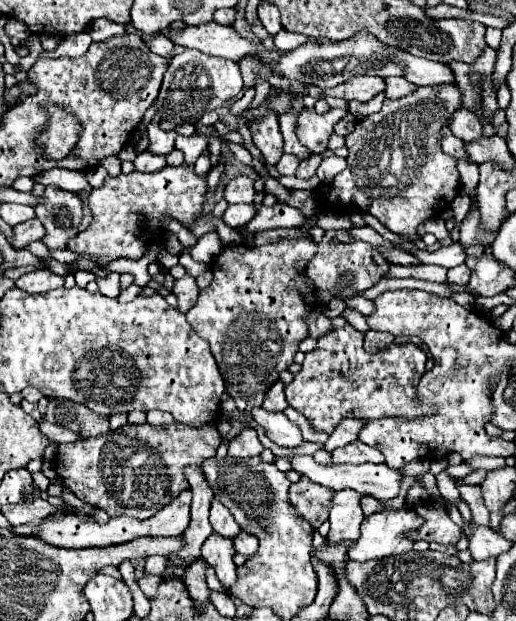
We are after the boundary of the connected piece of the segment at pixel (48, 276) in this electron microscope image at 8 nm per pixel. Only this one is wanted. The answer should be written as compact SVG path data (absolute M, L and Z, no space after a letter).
M37 268L35 272L21 276L15 282L15 286L25 290L25 292L31 292L31 294L45 294L49 290L61 288L63 286L63 278L53 274L49 268Z

